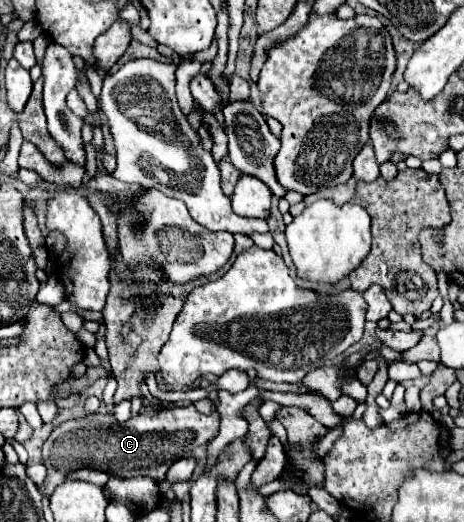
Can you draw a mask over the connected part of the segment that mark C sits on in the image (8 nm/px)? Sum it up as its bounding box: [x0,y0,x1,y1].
[39,405,219,495]

